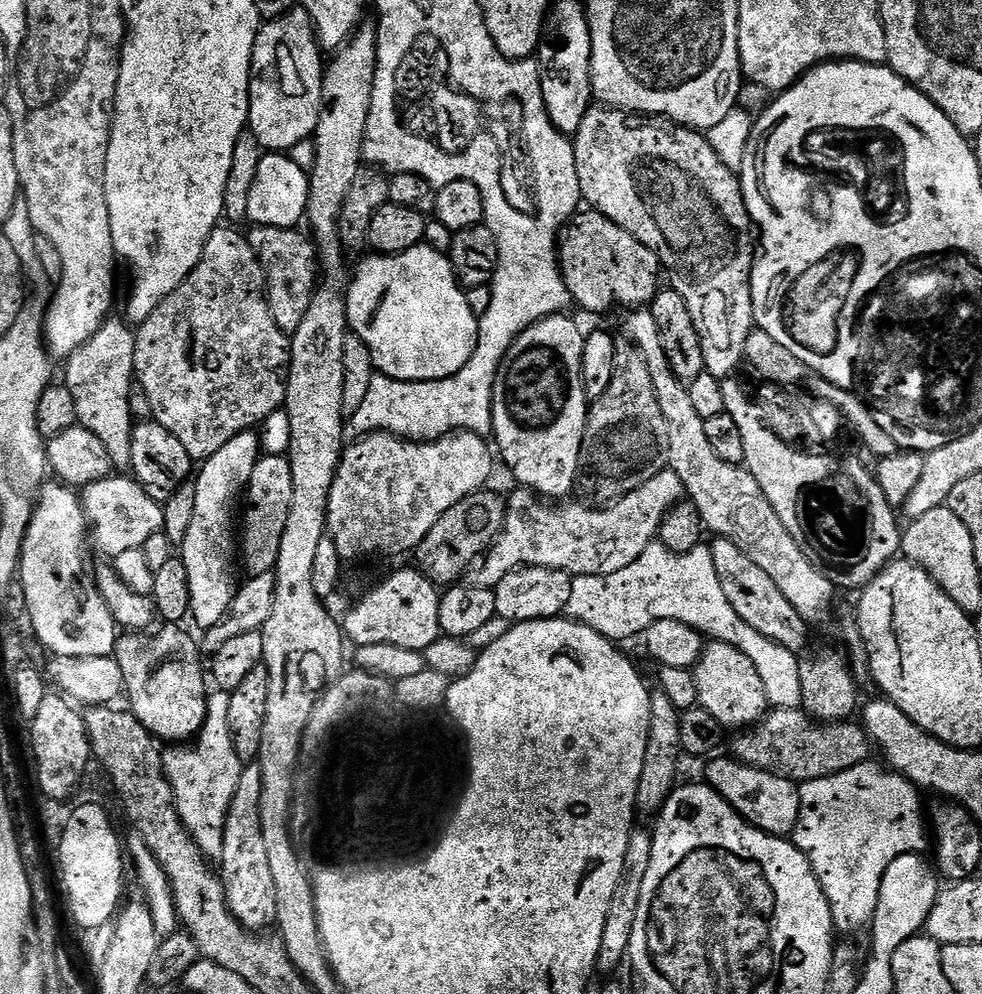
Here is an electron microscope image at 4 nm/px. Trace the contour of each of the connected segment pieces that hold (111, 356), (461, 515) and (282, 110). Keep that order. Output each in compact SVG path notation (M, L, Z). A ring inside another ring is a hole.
M109 318L77 352L67 357L68 369L62 376L70 394L74 394L74 410L79 427L90 430L102 438L106 450L110 450L113 465L120 470L132 466L132 429L134 417L130 406L130 394L134 387L136 363L136 334L123 319Z
M488 491L475 492L462 498L462 502L450 506L450 510L446 510L446 514L442 514L442 518L430 526L430 534L426 534L426 538L422 538L422 542L414 549L415 567L433 584L455 585L463 577L460 575L463 572L465 575L496 541L496 535L504 525L508 505L503 495L500 497L498 493Z
M302 6L261 23L252 55L248 128L264 149L284 154L315 133L324 108L322 86L326 60L320 55L316 26Z

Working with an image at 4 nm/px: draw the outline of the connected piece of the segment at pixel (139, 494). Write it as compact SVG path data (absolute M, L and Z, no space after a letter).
M113 474L104 480L87 484L82 489L82 503L95 547L97 544L109 558L118 557L126 550L143 549L145 542L164 527L161 501L136 483L135 479L124 474Z

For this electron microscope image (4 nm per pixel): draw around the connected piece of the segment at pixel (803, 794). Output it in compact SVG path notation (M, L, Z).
M865 762L826 778L805 780L799 785L800 818L796 823L794 843L812 863L820 885L832 906L835 931L860 932L869 927L878 908L879 890L890 862L904 853L923 853L930 840L924 837L920 817L920 796L915 784L899 772Z

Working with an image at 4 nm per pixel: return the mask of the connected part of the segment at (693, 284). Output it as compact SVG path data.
M593 106L589 108L586 118L582 118L582 126L574 133L574 147L576 149L576 165L578 166L578 182L580 183L580 195L583 203L589 209L602 213L610 218L618 226L622 226L630 234L634 234L643 244L656 251L660 257L661 265L665 269L672 268L674 275L680 279L679 287L684 294L684 300L688 303L688 309L692 317L699 325L700 335L710 345L704 350L704 366L707 371L713 372L715 376L728 378L727 376L746 360L748 351L748 340L754 331L756 319L756 306L752 303L752 265L758 255L758 240L754 235L752 216L748 213L748 207L744 201L744 191L740 188L740 177L729 165L721 160L714 150L711 141L703 131L689 126L668 126L663 128L663 123L648 122L643 124L641 117L636 114L629 114L618 108L607 106Z

